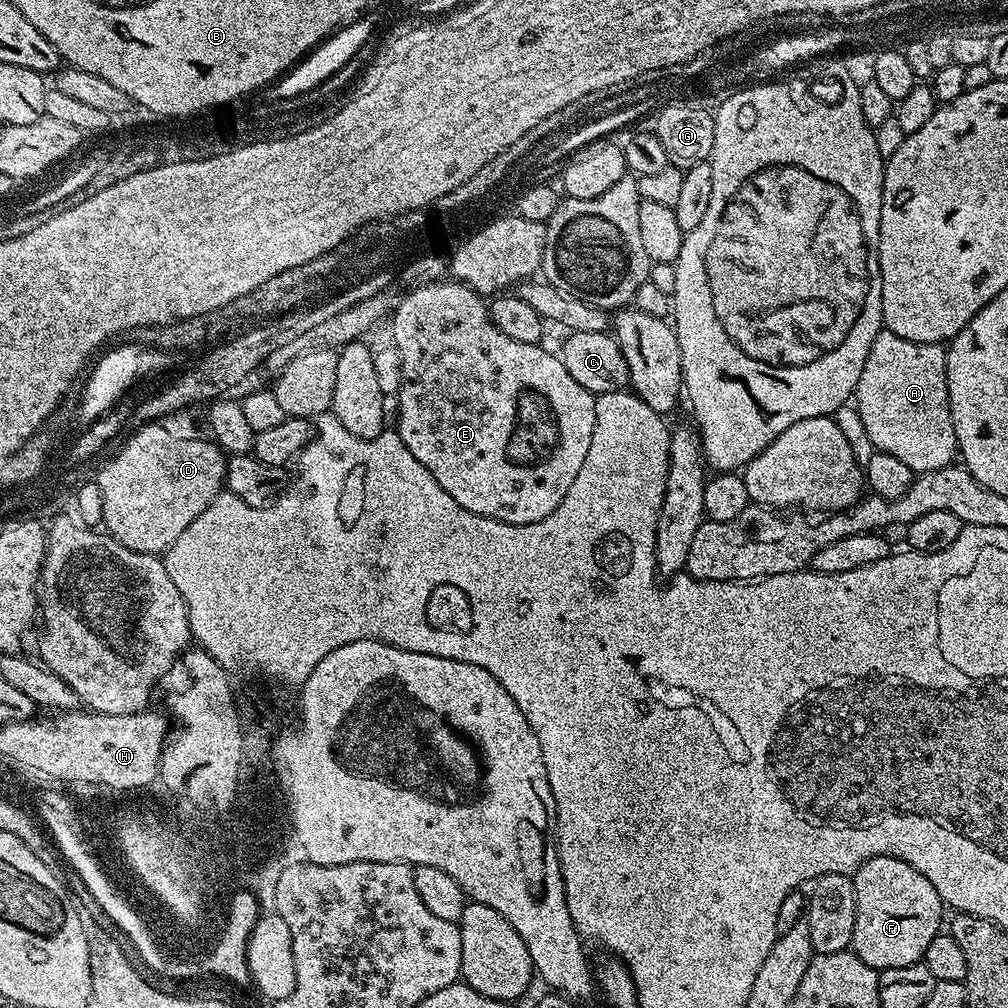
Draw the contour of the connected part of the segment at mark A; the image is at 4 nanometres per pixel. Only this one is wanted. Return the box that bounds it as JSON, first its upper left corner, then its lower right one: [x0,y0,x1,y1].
[854,330,957,474]

